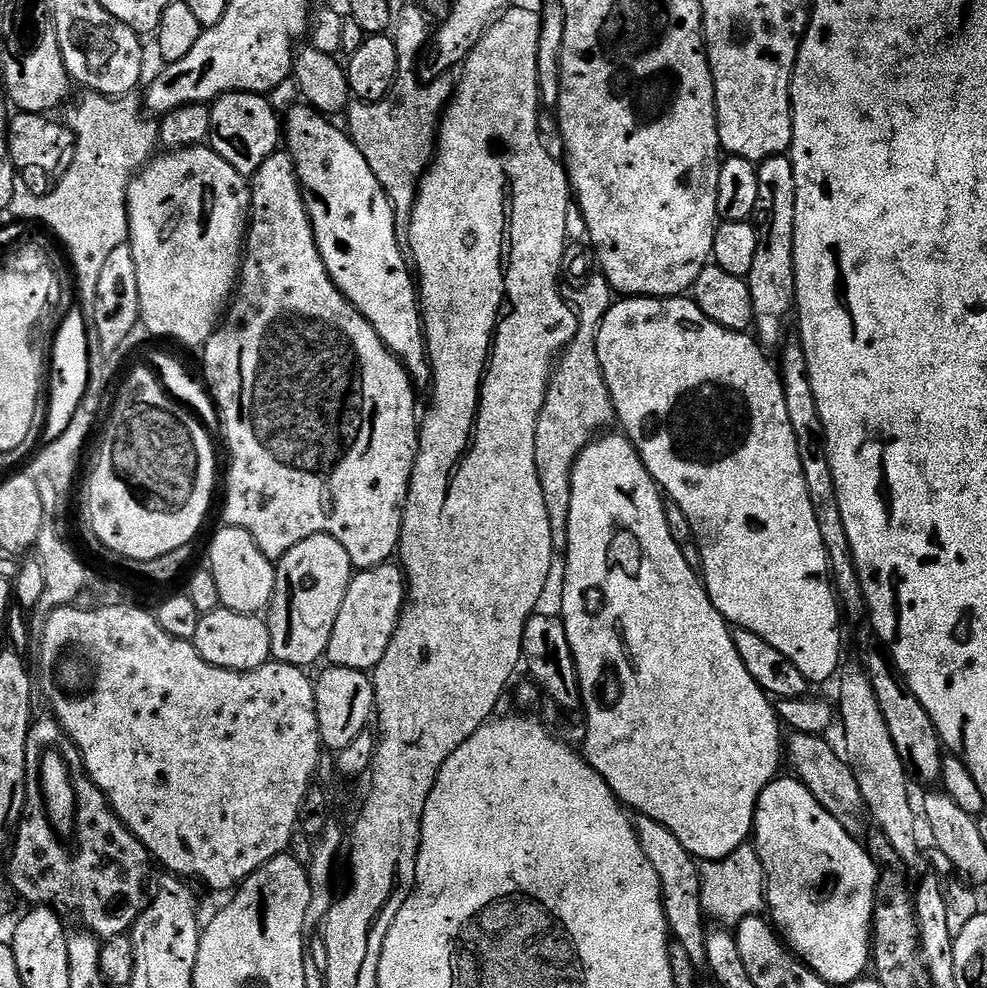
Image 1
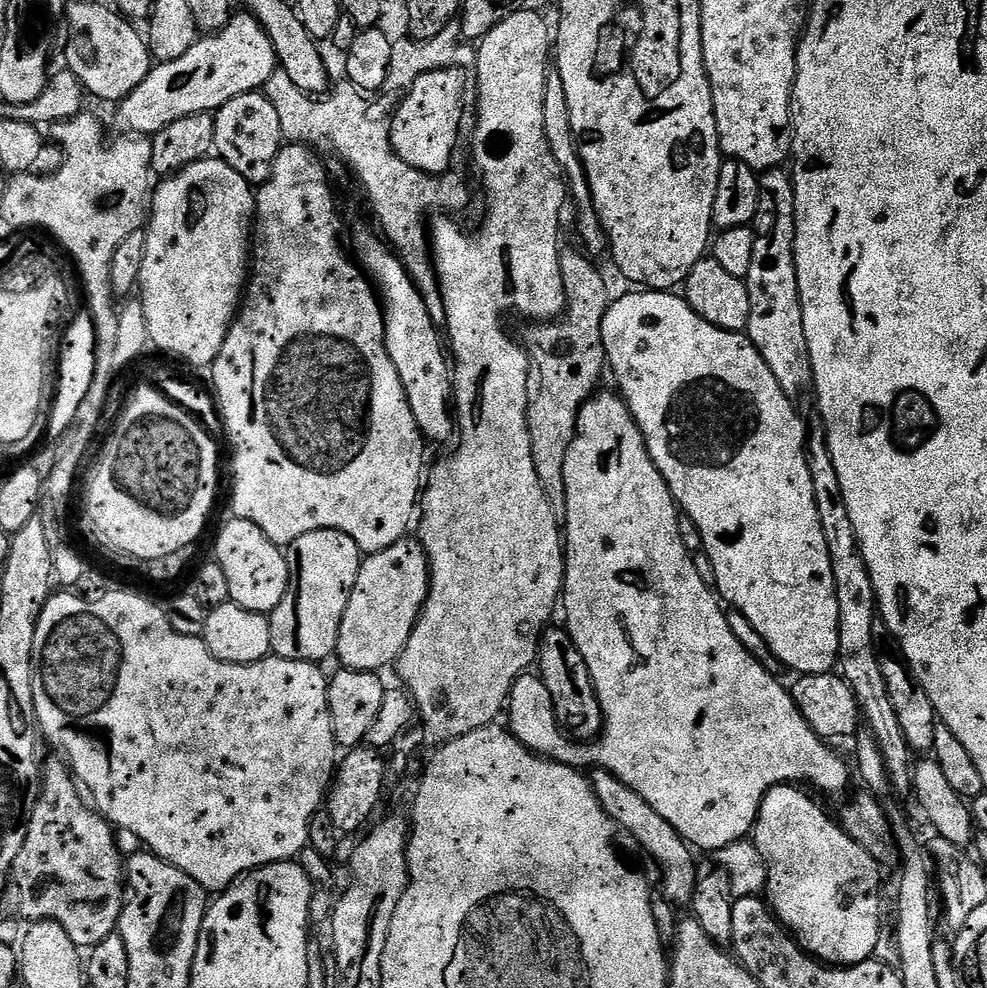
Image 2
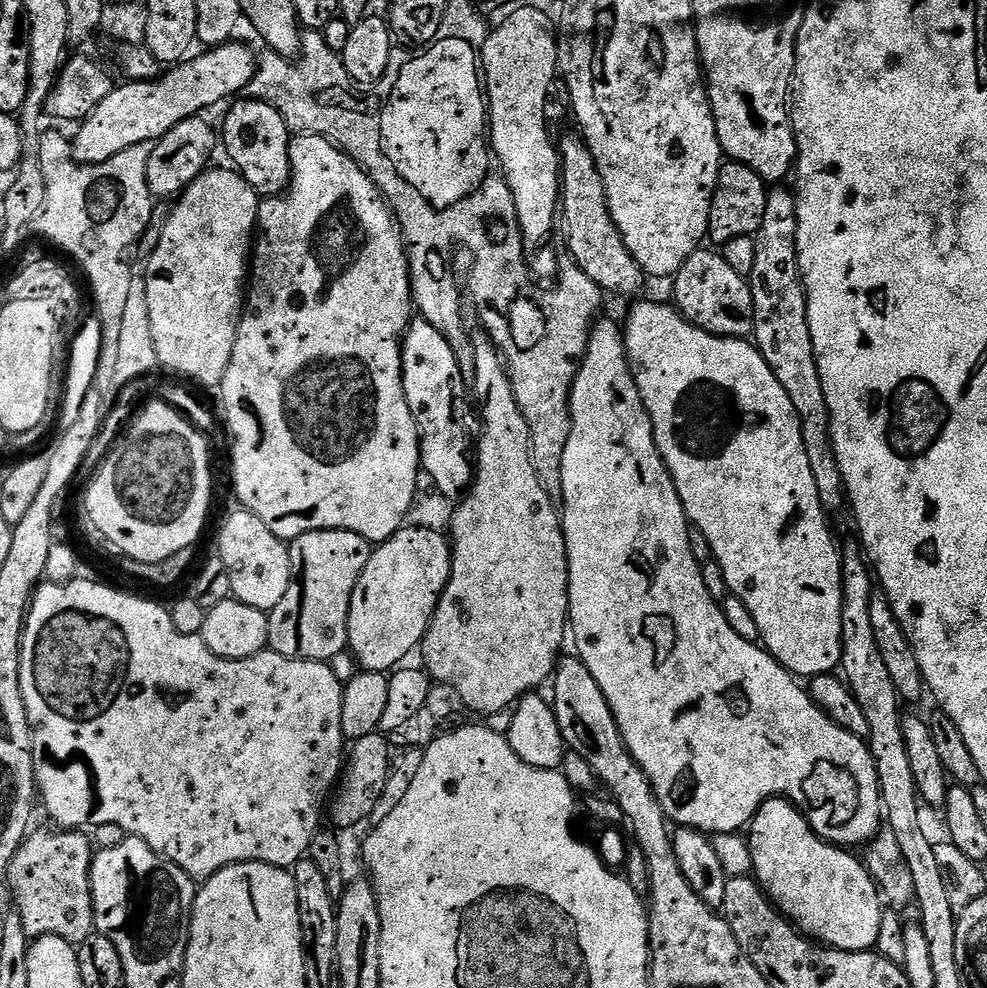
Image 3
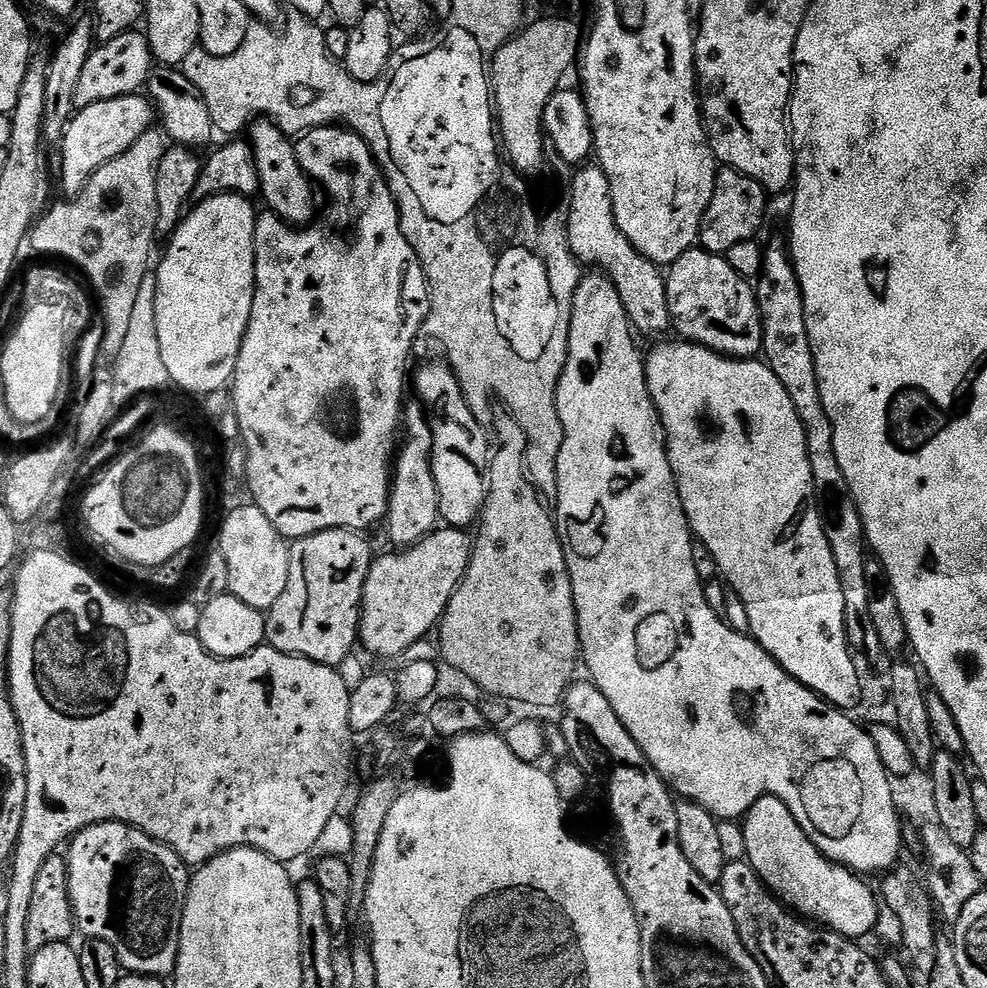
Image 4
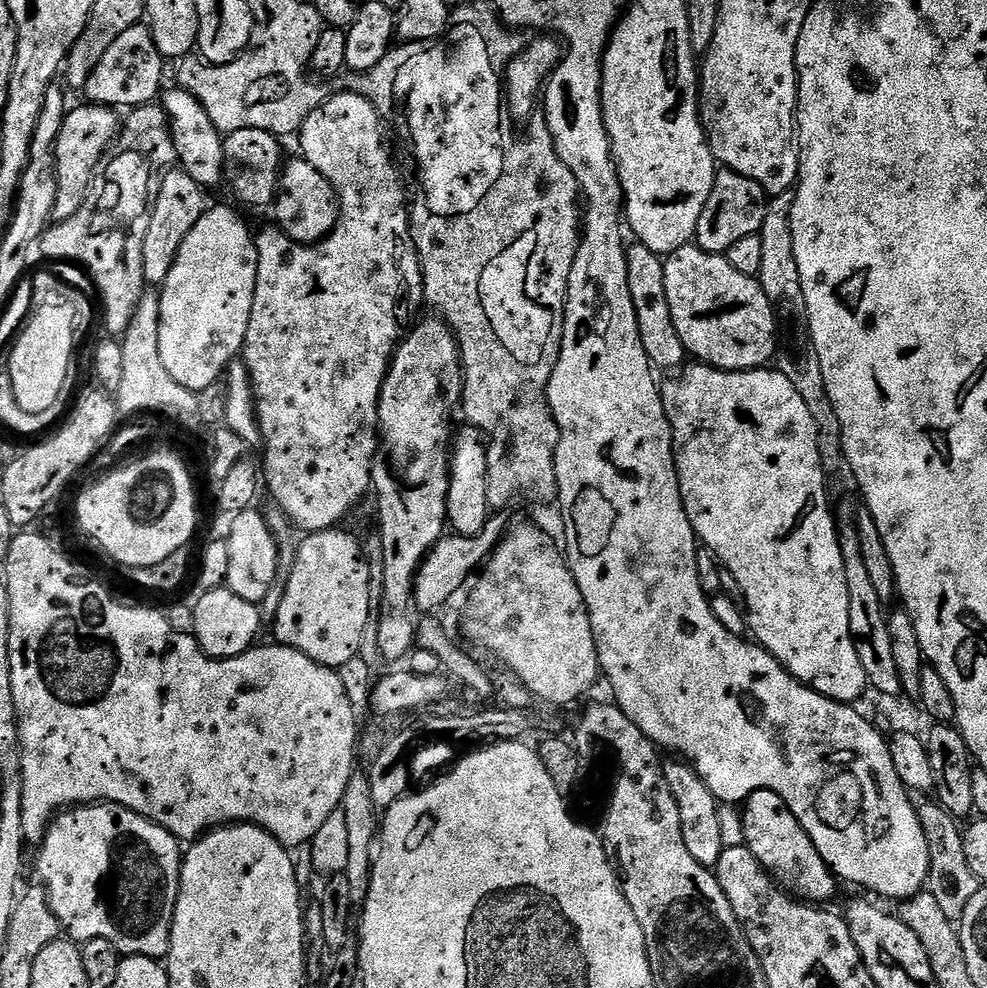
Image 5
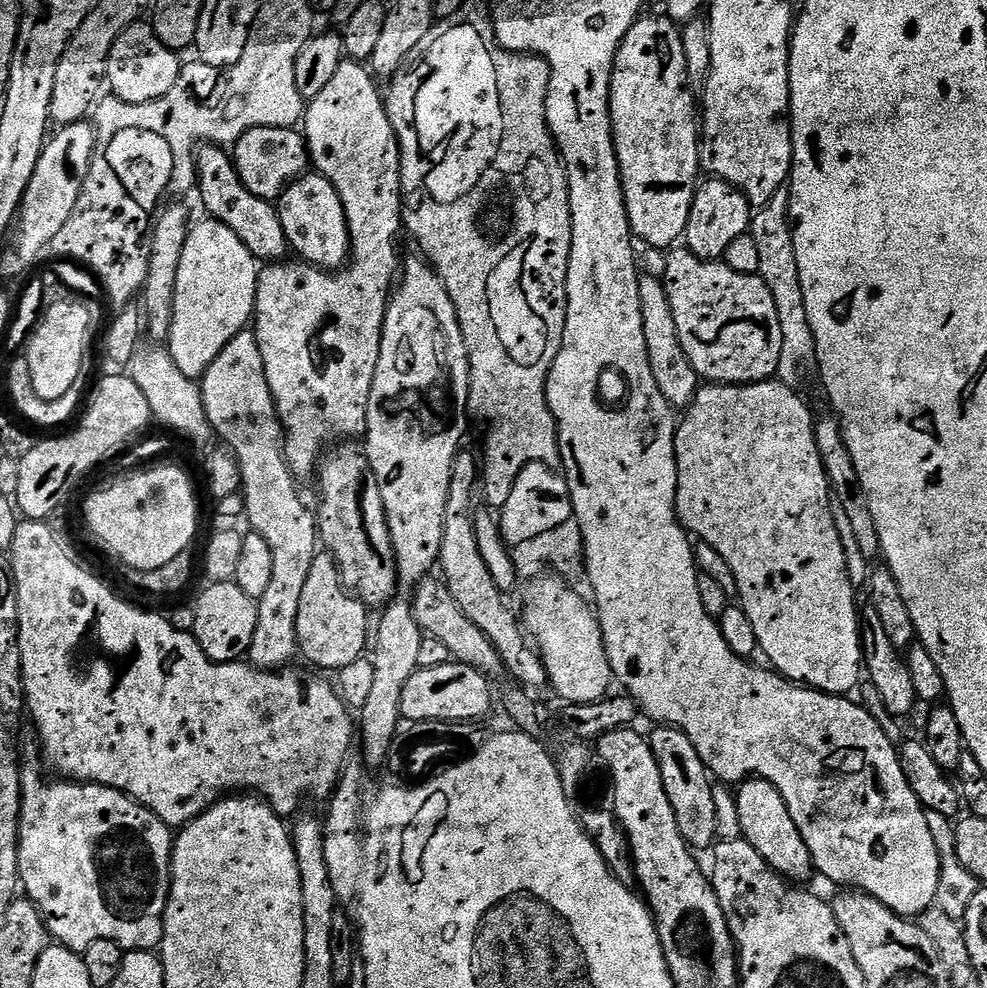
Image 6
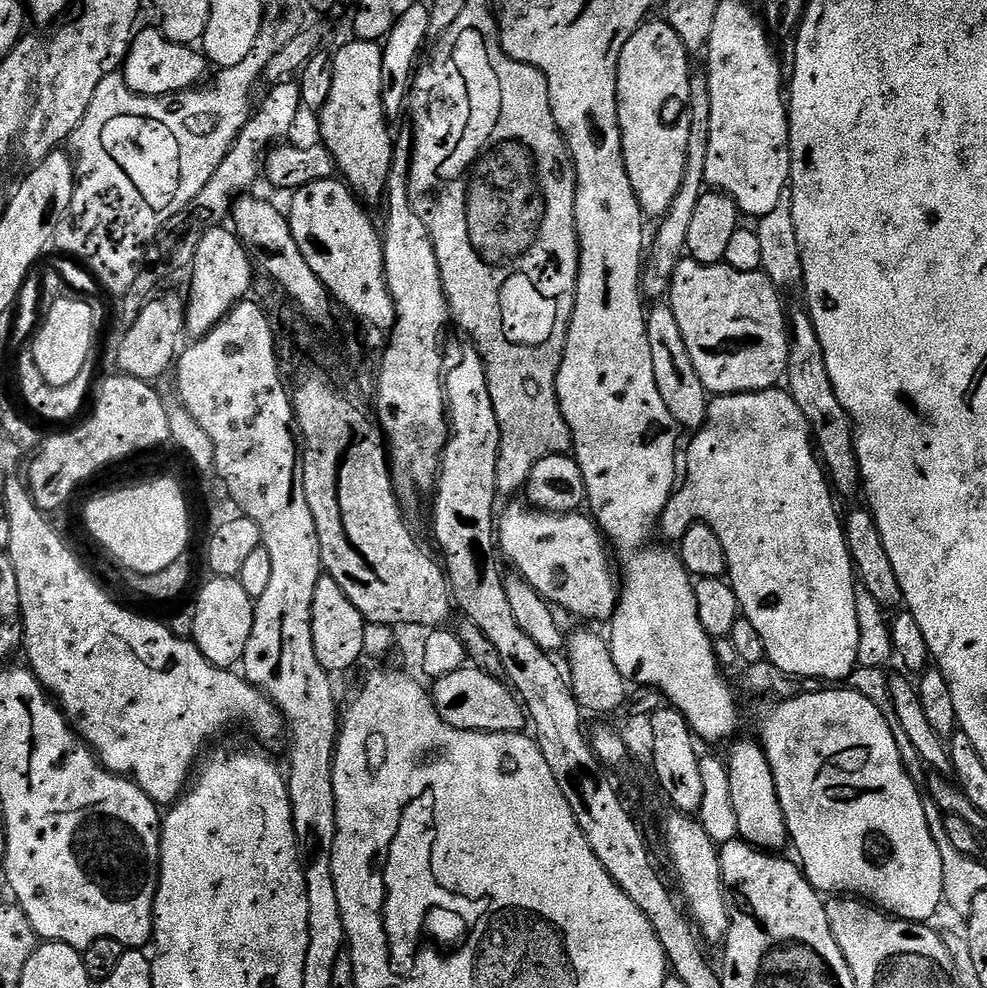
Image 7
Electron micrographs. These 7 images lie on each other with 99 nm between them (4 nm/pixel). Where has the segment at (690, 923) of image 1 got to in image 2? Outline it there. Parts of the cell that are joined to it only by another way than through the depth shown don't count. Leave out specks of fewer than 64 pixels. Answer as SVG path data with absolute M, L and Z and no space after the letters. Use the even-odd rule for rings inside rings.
M604 768L593 769L589 773L589 780L599 804L606 814L623 831L624 829L634 836L637 844L643 852L650 856L660 870L664 880L662 893L674 906L687 907L696 892L698 875L694 864L693 849L688 842L681 838L676 830L670 826L670 822L662 818L660 814L640 794L630 790L620 779L614 778Z

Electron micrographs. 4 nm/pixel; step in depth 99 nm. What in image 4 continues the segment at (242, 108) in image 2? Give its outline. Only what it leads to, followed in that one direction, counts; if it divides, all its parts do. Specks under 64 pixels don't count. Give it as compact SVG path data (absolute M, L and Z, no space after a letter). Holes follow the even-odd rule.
M261 118L251 125L250 145L252 147L253 158L256 160L257 174L260 176L259 195L264 196L264 200L269 204L271 211L275 213L281 221L287 222L292 226L307 226L317 219L318 208L316 212L316 196L312 193L314 189L313 181L310 179L300 161L296 158L296 149L293 141L289 139L286 133L277 126L277 124L267 118Z

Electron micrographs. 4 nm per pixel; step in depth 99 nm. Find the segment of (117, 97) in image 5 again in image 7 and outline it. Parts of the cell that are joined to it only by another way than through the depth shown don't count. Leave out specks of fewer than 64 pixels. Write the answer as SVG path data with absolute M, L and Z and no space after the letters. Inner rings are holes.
M154 26L133 35L127 58L122 65L122 75L129 93L137 97L162 96L199 85L208 67L203 53L189 45L173 44Z

